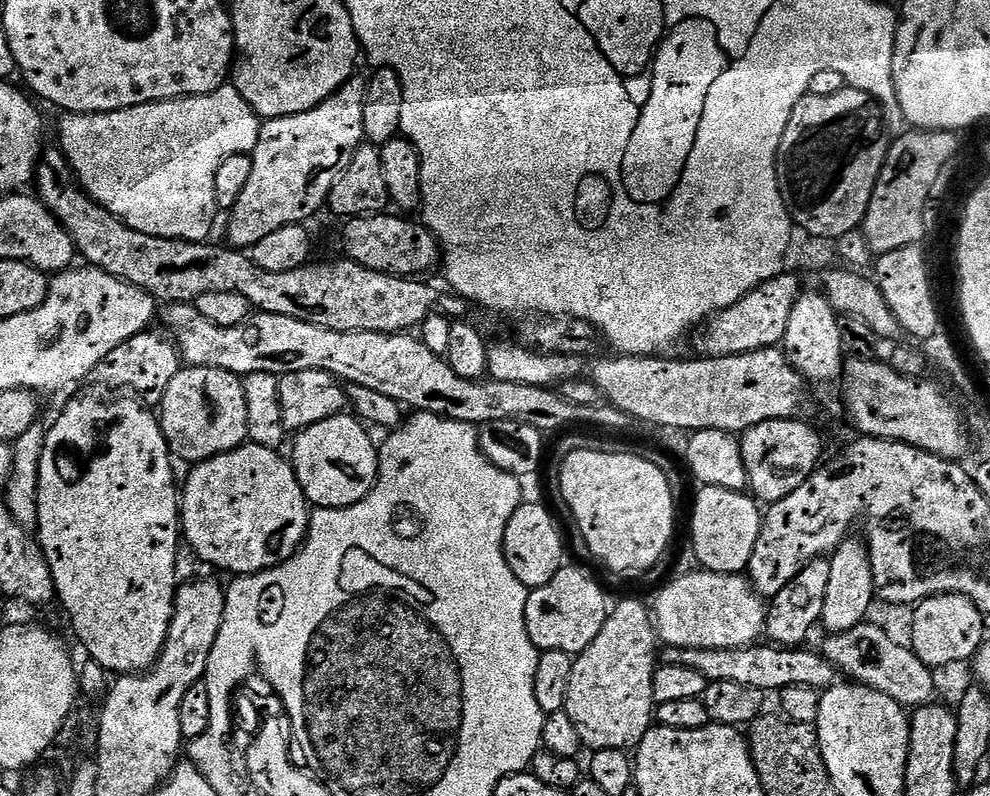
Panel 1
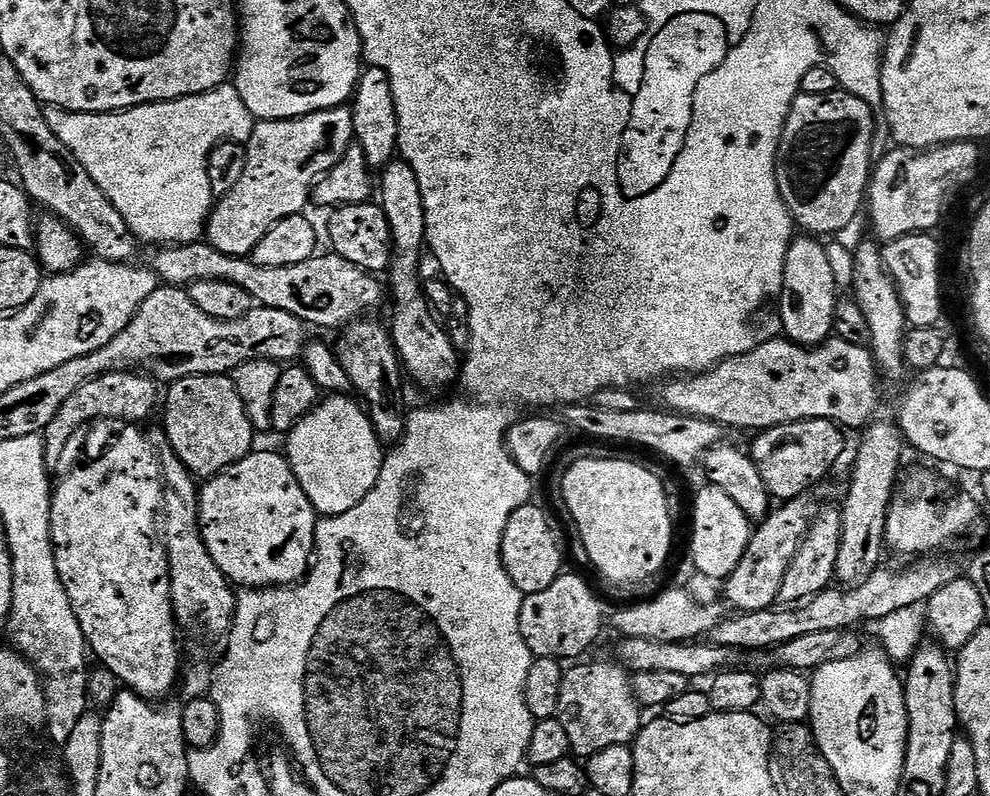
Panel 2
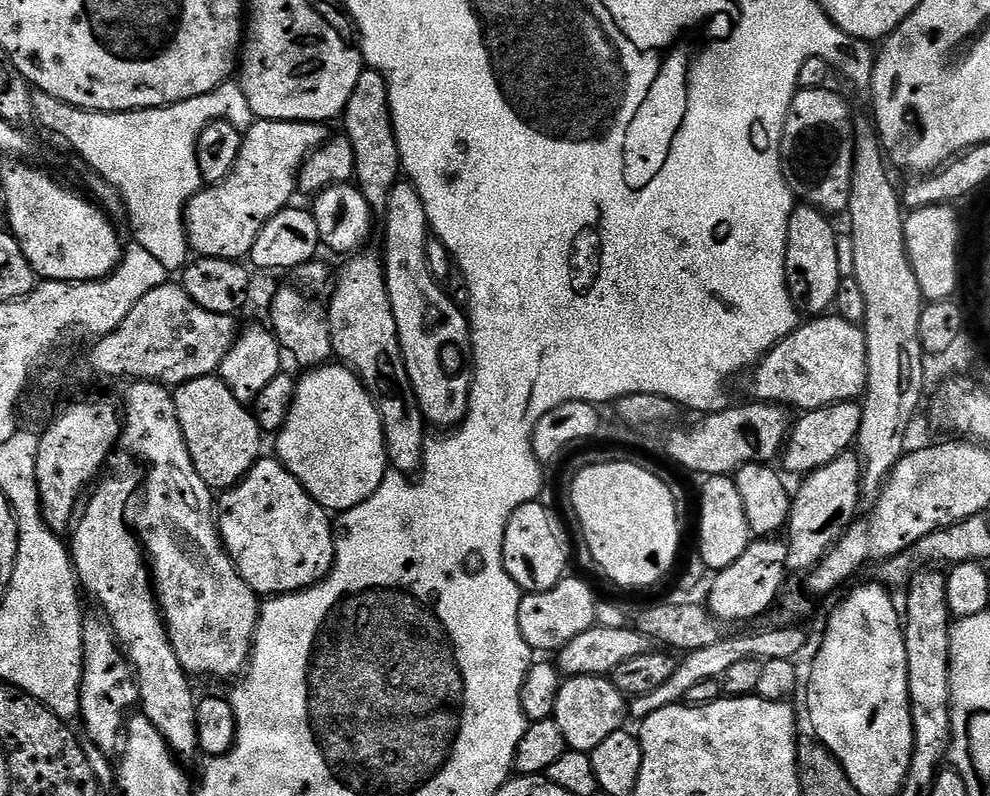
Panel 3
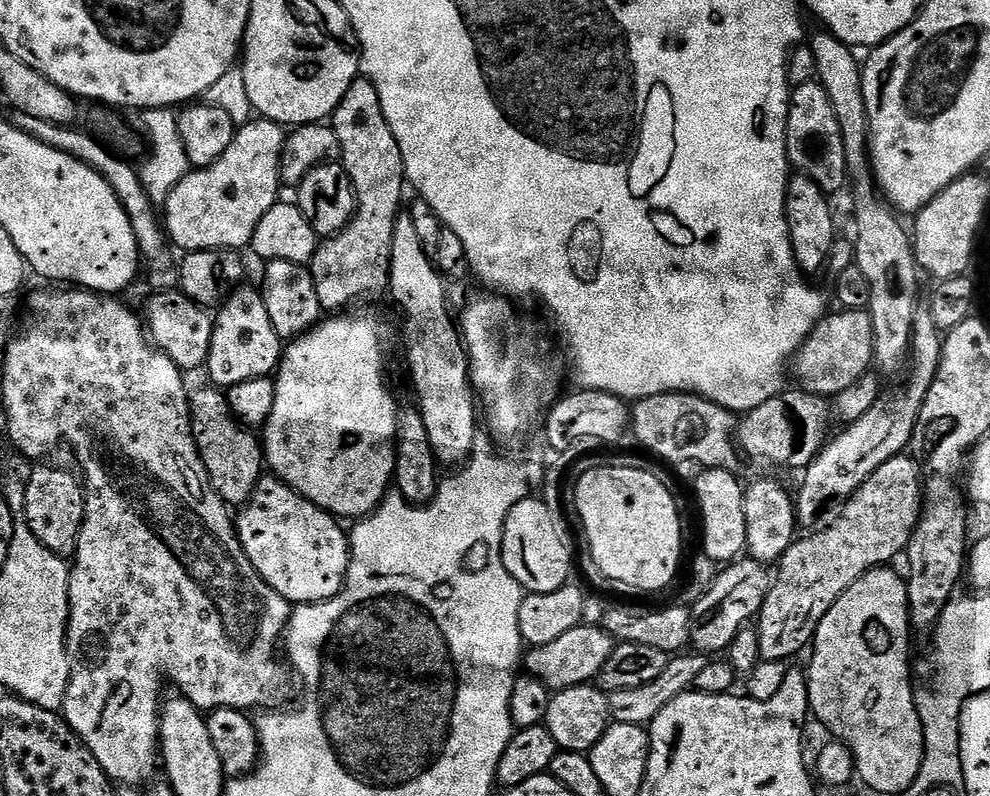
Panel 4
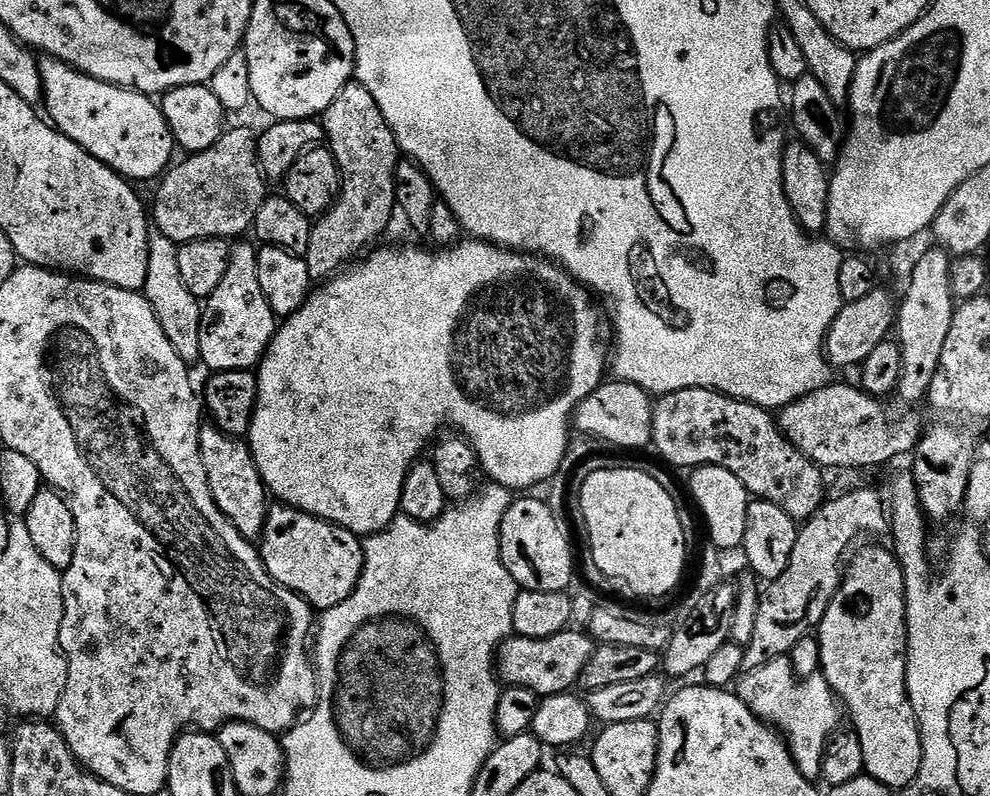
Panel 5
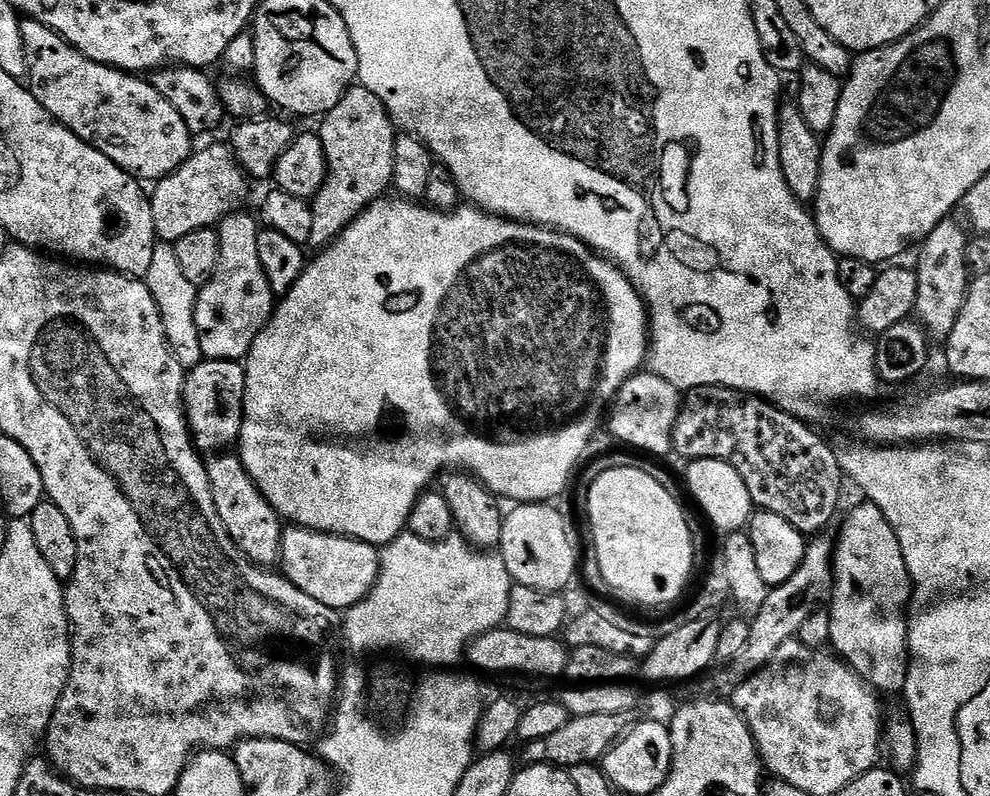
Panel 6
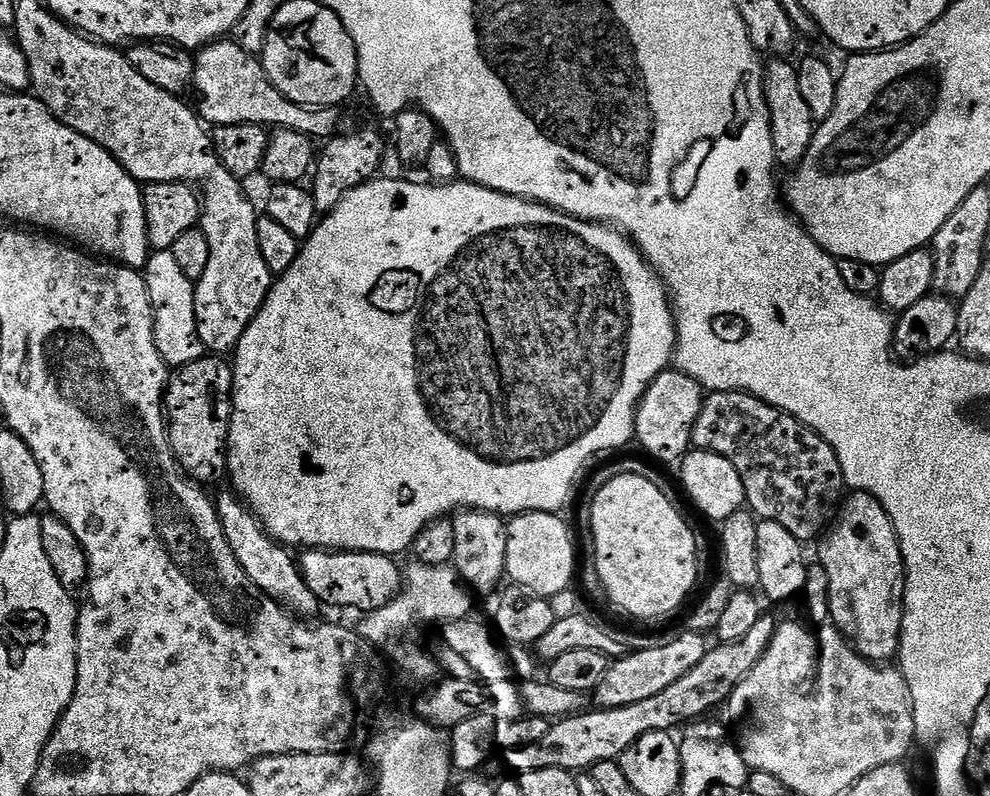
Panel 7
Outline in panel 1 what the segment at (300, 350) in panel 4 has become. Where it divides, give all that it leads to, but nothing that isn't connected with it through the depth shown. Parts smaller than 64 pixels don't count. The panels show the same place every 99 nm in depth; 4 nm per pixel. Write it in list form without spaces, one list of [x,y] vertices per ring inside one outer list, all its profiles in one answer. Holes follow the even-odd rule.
[[[341,414],[295,433],[296,445],[292,448],[290,459],[309,505],[345,508],[366,498],[366,494],[376,487],[380,454],[377,441],[372,441],[367,431],[369,429],[355,415]]]

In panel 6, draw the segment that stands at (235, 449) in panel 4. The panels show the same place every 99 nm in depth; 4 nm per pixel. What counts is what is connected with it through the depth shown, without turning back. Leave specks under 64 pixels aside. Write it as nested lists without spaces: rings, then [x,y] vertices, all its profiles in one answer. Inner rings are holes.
[[[228,450],[209,455],[206,467],[210,478],[210,494],[214,494],[214,510],[218,510],[218,518],[222,518],[222,526],[226,526],[226,534],[230,534],[234,546],[238,546],[238,550],[242,550],[252,564],[279,565],[285,521],[281,520],[274,506],[270,506],[262,490],[258,490],[239,455]]]

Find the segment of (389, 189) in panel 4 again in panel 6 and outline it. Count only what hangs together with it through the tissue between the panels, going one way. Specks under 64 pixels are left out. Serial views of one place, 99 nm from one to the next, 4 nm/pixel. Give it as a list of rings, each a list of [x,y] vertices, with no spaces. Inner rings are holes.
[[[353,86],[342,94],[333,108],[323,113],[324,121],[318,135],[326,150],[328,177],[310,203],[314,223],[310,229],[310,245],[320,250],[337,240],[358,218],[365,208],[385,195],[392,188],[394,174],[394,142],[398,129],[392,123],[382,102],[363,86]]]

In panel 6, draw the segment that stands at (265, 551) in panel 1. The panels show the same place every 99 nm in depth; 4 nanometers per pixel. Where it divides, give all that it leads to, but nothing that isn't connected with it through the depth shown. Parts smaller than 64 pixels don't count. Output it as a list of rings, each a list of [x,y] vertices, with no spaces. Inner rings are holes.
[[[288,526],[284,529],[279,567],[285,580],[289,580],[302,594],[310,594],[322,606],[347,610],[372,593],[380,573],[381,549],[375,544],[336,536],[332,532],[311,532],[309,528]]]

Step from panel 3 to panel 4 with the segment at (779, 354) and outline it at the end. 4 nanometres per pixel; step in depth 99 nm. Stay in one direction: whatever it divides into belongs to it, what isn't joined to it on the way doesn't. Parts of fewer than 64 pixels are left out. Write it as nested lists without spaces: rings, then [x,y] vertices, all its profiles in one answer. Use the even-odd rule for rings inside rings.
[[[840,310],[837,316],[829,315],[817,324],[816,329],[804,341],[799,352],[794,357],[794,376],[800,379],[799,387],[816,396],[835,398],[847,387],[858,383],[864,375],[870,372],[874,364],[874,322],[872,314],[867,310]]]

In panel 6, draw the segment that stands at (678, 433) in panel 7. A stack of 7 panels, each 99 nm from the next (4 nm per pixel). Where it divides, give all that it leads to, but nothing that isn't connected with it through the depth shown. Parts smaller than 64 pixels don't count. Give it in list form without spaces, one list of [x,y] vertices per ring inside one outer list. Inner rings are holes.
[[[641,370],[625,382],[623,390],[612,401],[606,428],[637,453],[660,458],[656,456],[669,455],[672,452],[674,422],[680,413],[681,403],[681,389],[675,388],[662,377],[655,376],[650,370]]]

